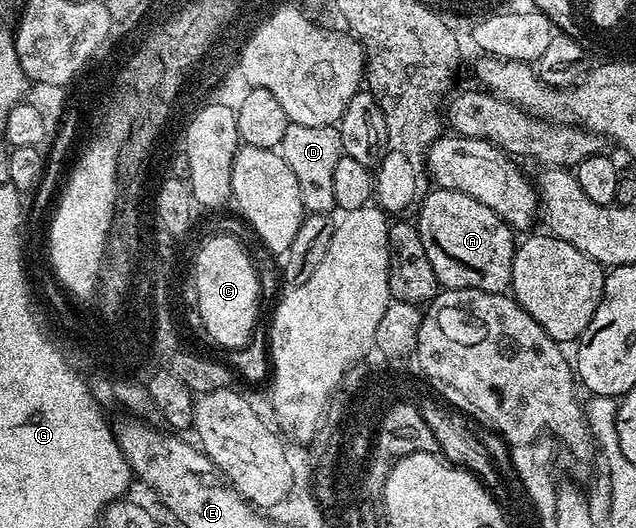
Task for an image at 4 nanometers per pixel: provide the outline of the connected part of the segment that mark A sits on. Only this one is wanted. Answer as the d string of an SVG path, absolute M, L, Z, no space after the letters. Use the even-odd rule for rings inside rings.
M434 188L422 199L417 210L416 225L420 240L424 240L424 252L428 252L428 260L432 264L432 272L436 272L439 287L448 290L483 290L493 294L510 290L516 234L505 220L492 212L492 208L480 204L480 200L472 196L464 196L464 192Z

